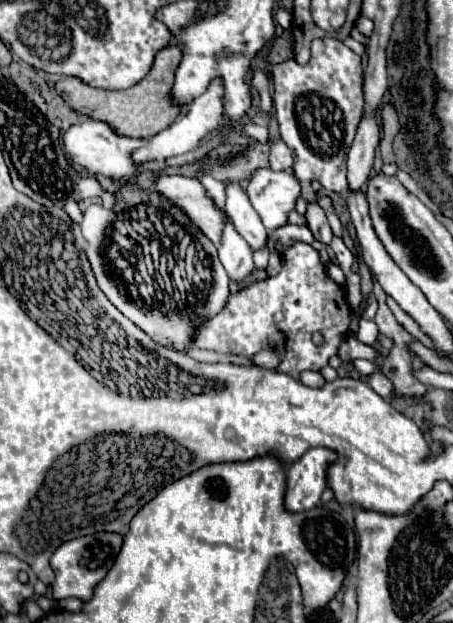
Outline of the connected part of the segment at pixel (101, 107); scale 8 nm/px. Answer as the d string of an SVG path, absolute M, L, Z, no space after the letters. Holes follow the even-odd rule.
M168 45L162 51L156 53L152 69L148 73L148 77L144 77L140 83L136 83L130 89L124 91L104 91L104 89L94 89L86 83L82 83L76 77L64 77L60 79L56 91L60 93L60 97L66 101L66 105L78 113L78 115L86 115L90 119L96 121L104 121L112 127L114 133L124 135L124 137L152 137L158 131L166 129L168 125L174 123L174 119L180 113L180 107L172 105L170 101L170 87L174 83L174 67L178 67L182 59L182 51L178 45ZM66 81L66 87L62 87Z

